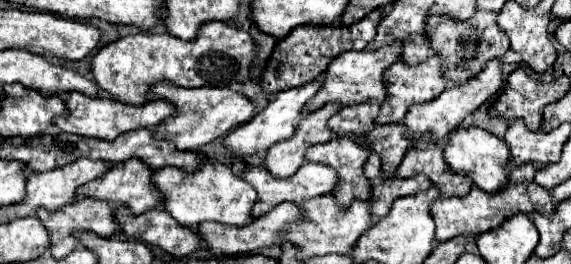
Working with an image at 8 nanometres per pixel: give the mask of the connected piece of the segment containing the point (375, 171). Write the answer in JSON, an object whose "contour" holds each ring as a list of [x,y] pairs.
{"contour":[[[376,152],[368,156],[364,174],[372,180],[372,214],[376,214],[378,218],[384,218],[384,214],[390,212],[394,200],[428,190],[432,186],[432,180],[428,180],[424,174],[416,174],[406,180],[384,176],[382,160],[380,156],[376,156]]]}

